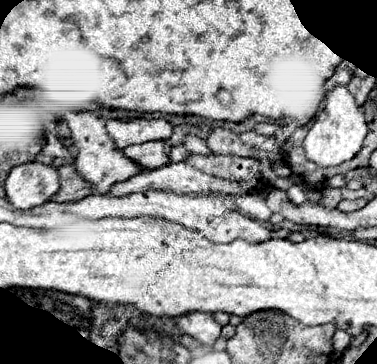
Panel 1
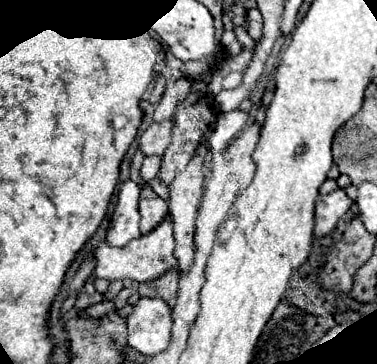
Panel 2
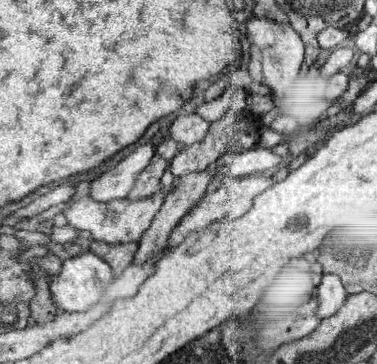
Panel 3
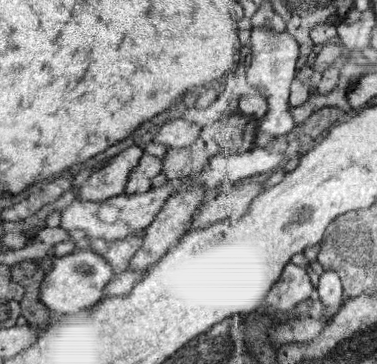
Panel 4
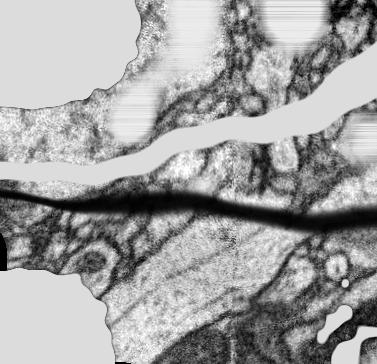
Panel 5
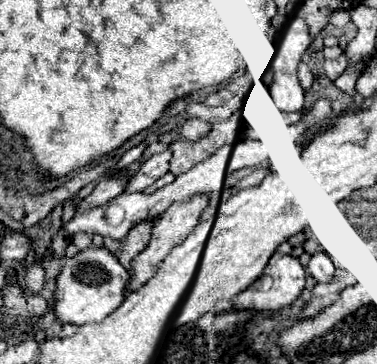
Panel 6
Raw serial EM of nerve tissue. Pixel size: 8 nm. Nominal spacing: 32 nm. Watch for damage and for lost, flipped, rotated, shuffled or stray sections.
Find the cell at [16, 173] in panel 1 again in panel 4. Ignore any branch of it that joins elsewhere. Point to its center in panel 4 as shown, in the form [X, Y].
[77, 279]

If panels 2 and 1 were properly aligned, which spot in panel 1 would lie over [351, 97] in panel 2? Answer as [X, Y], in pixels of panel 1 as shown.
[314, 312]

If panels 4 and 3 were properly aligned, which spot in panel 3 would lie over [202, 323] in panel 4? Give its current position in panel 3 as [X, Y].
[201, 327]

